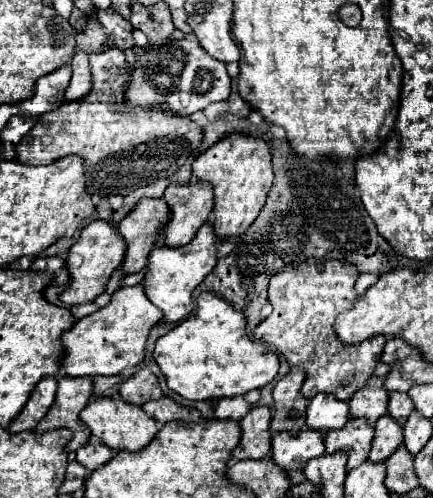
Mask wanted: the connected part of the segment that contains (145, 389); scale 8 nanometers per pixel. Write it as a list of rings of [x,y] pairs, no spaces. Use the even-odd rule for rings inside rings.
[[[141,367],[139,373],[135,373],[133,377],[129,377],[123,385],[121,385],[121,397],[125,401],[129,401],[131,405],[143,405],[147,401],[153,401],[153,399],[161,399],[163,397],[163,391],[159,387],[159,381],[157,377],[147,369],[147,367]]]

